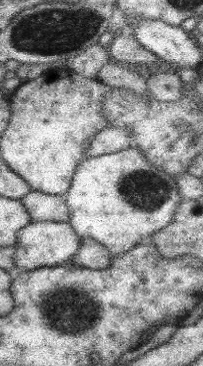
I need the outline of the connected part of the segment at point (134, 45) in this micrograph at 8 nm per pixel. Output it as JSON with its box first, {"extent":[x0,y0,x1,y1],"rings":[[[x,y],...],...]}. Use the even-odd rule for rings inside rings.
{"extent":[107,31,160,69],"rings":[[[117,31],[107,49],[113,61],[125,65],[137,63],[145,69],[152,69],[160,62],[158,56],[147,50],[134,36],[127,38]]]}

